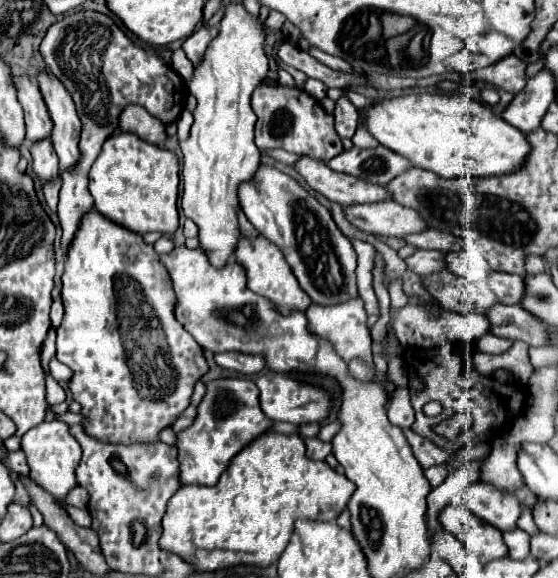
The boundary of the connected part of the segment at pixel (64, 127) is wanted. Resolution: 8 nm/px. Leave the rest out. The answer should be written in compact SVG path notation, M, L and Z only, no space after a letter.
M42 72L38 76L38 84L44 96L44 102L48 106L48 114L52 118L52 134L50 140L54 144L54 150L58 154L60 162L60 174L66 170L72 170L80 160L80 118L76 114L76 106L66 92L66 88L58 82L58 78L52 78L52 74Z

